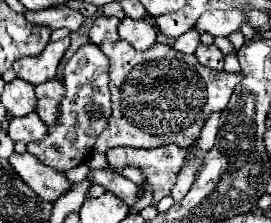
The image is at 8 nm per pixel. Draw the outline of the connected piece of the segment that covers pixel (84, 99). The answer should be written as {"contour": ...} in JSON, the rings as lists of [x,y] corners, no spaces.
{"contour":[[[94,43],[82,45],[64,67],[66,97],[60,103],[60,125],[54,125],[50,133],[40,141],[40,145],[30,143],[28,153],[44,161],[44,165],[52,169],[60,169],[62,173],[86,161],[94,149],[98,135],[108,127],[108,119],[112,115],[108,85],[110,85],[108,57]]]}

